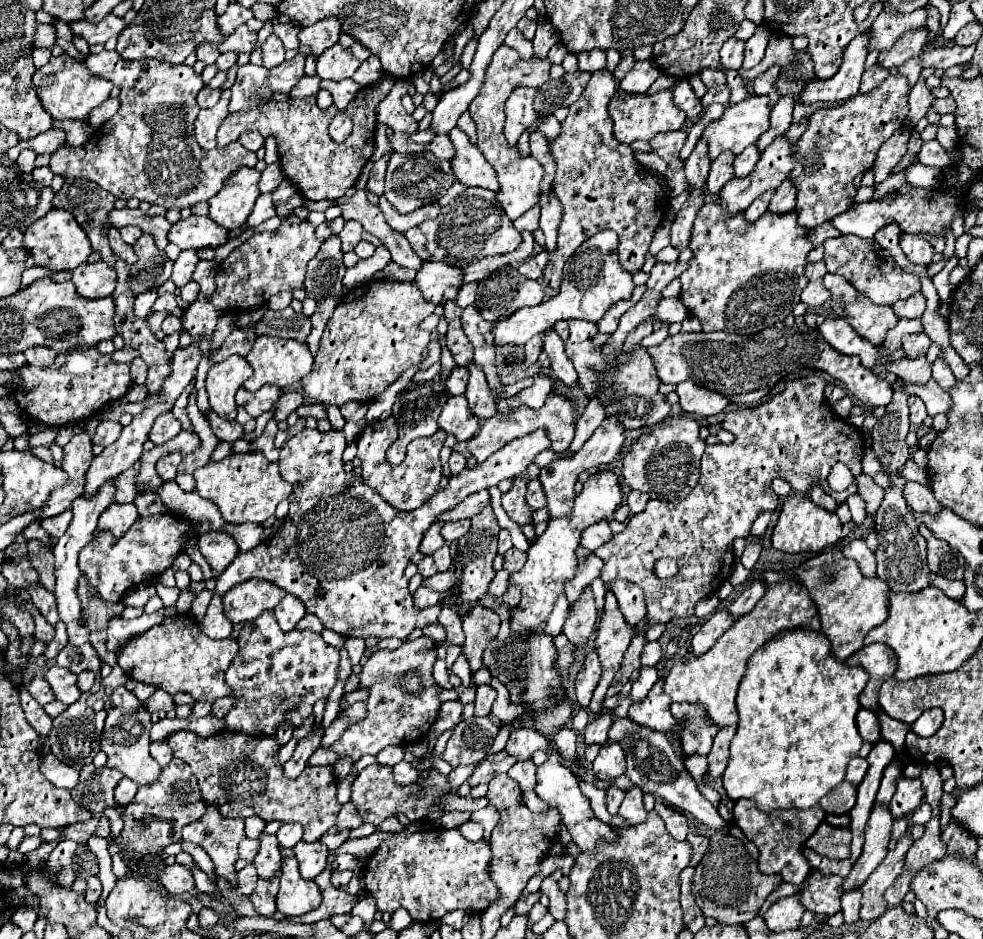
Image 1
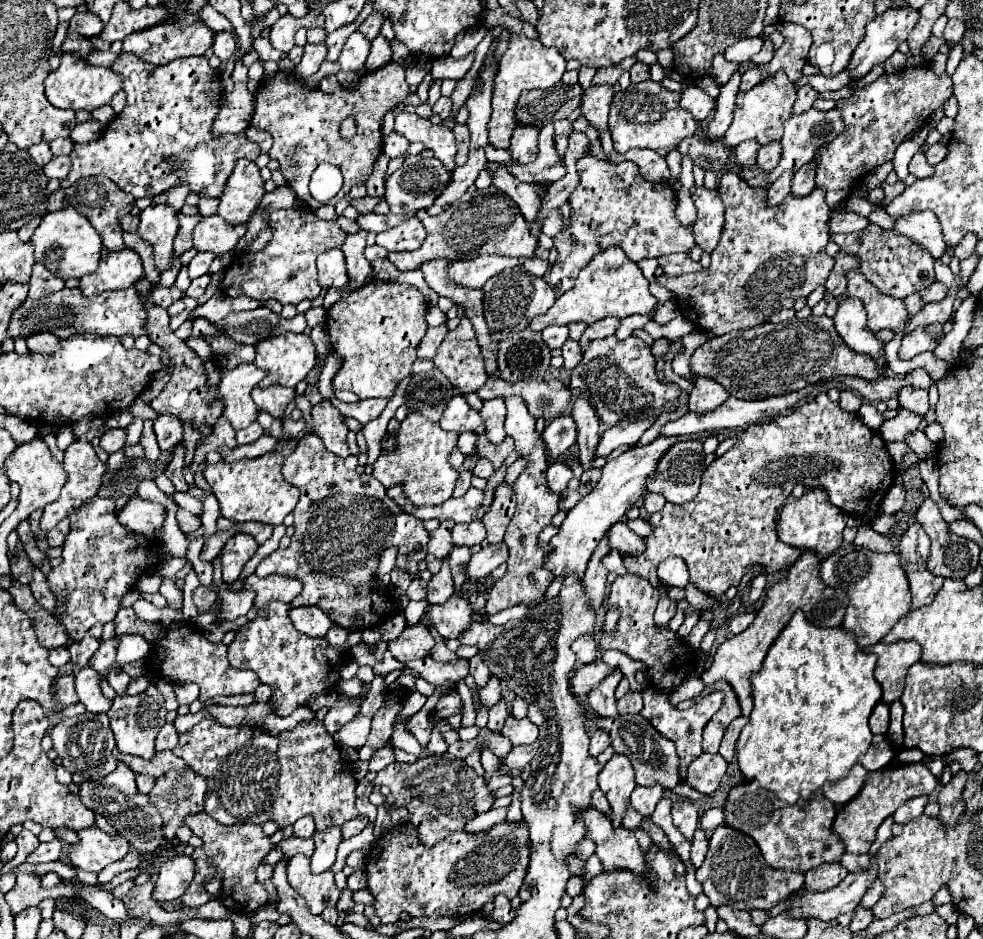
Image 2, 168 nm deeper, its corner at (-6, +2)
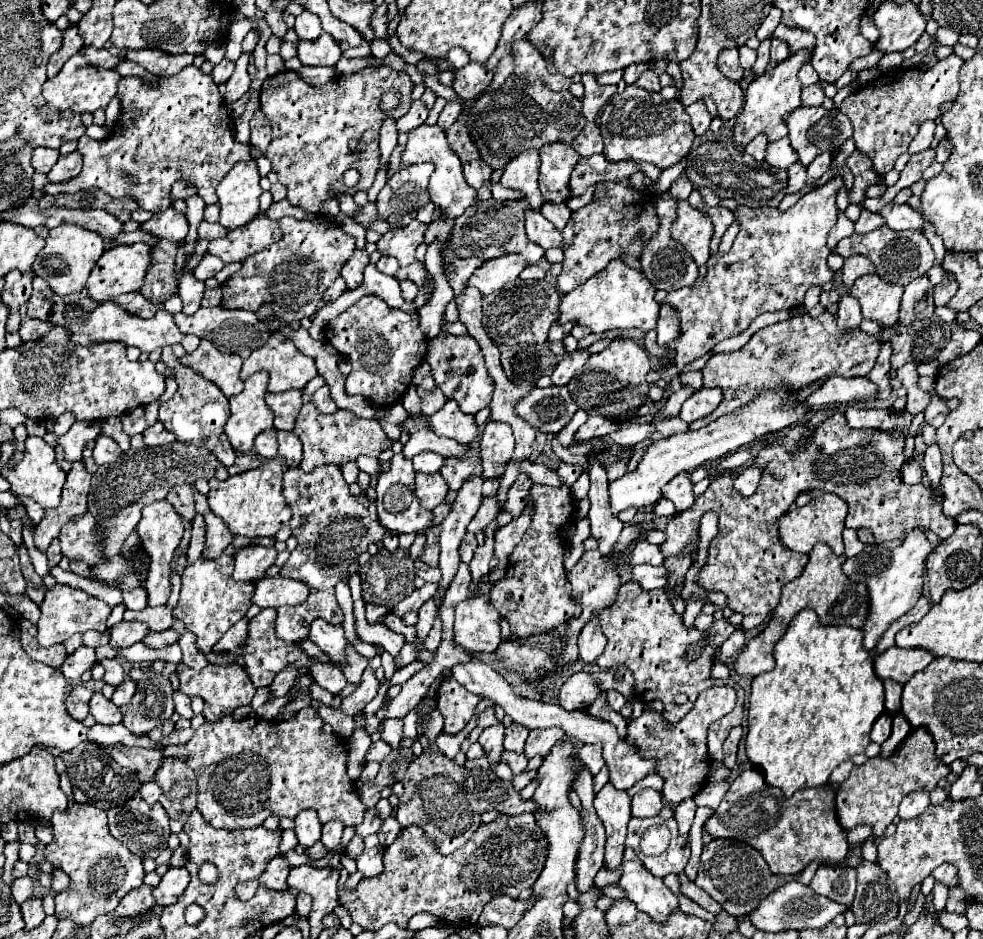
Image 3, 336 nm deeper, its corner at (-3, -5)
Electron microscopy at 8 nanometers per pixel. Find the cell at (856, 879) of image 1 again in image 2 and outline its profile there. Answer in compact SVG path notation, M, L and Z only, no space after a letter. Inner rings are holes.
M872 858L868 870L860 874L848 874L836 888L830 888L826 892L794 892L788 896L788 916L804 920L818 918L822 922L830 922L858 906L860 898L864 896L866 888L872 884L876 874L876 858Z

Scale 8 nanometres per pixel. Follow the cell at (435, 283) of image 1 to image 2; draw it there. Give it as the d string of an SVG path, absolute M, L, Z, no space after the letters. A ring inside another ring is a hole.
M478 256L472 260L458 260L452 262L448 268L448 276L458 284L458 286L468 286L468 288L484 288L484 284L500 274L506 268L516 268L520 264L518 258L510 256Z

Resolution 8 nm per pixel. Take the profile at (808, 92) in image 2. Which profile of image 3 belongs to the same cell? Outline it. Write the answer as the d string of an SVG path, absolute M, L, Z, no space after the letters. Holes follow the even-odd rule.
M809 85L809 87L803 87L801 91L801 105L813 105L813 107L819 107L825 99L825 93L819 85Z

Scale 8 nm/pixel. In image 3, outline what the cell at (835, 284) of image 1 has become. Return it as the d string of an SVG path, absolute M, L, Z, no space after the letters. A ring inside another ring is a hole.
M863 275L851 287L851 295L861 303L863 317L877 321L885 329L893 327L897 321L901 293L901 285L889 285L877 275Z

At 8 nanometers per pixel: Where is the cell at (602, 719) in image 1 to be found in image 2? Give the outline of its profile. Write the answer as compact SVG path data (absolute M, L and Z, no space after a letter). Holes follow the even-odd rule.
M597 730L594 732L594 736L590 738L590 756L598 756L600 752L604 752L606 748L611 745L610 736L604 730Z

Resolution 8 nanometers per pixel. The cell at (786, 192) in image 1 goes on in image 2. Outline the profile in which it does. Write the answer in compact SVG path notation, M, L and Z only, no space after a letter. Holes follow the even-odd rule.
M808 162L808 166L802 166L792 180L792 194L794 196L808 196L816 184L814 184L814 176L816 176L816 162Z

